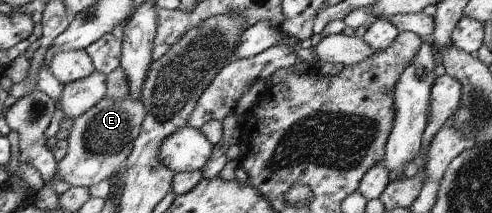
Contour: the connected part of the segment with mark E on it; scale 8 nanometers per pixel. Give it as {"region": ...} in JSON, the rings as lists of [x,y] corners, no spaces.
{"region":[[[103,97],[96,105],[73,119],[65,140],[66,153],[57,162],[57,177],[68,186],[89,186],[110,179],[124,165],[130,153],[132,142],[140,131],[145,109],[140,101],[129,97],[111,100]]]}

